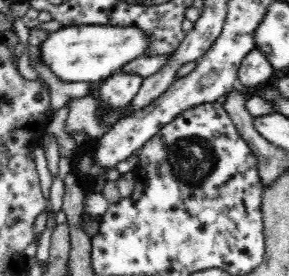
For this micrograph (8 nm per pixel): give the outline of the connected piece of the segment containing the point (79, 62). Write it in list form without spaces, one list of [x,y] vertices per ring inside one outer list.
[[[102,24],[65,27],[49,34],[39,45],[41,60],[63,82],[94,84],[109,78],[113,73],[149,48],[149,35],[139,27],[119,27]]]

